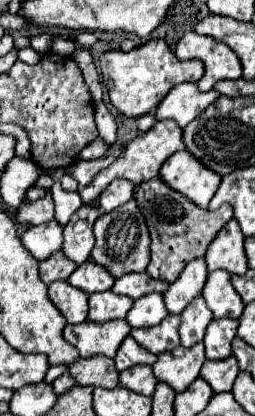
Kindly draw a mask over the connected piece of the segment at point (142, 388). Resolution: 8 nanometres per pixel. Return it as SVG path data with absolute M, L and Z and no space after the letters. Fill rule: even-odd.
M133 366L133 368L127 368L119 374L119 384L123 388L129 388L129 390L137 392L137 394L151 396L155 392L157 380L153 376L151 366Z

